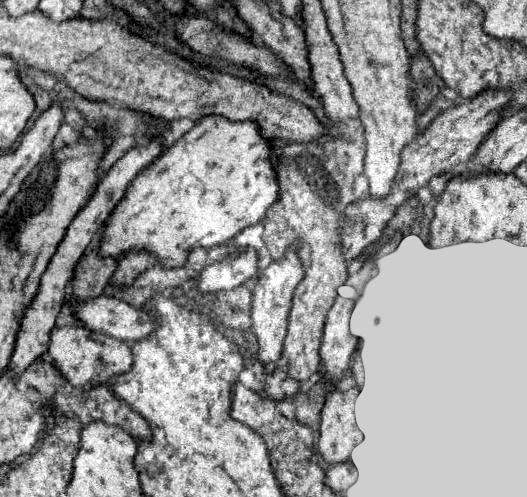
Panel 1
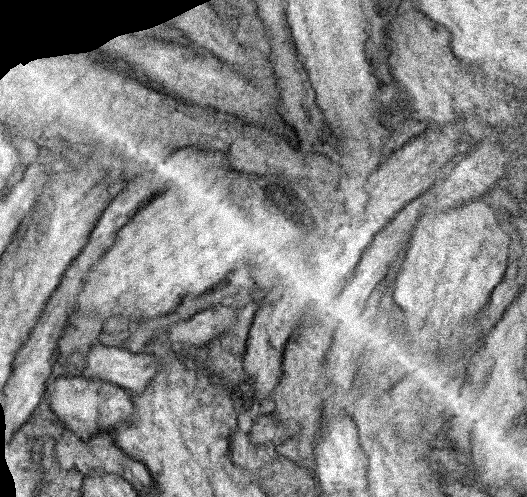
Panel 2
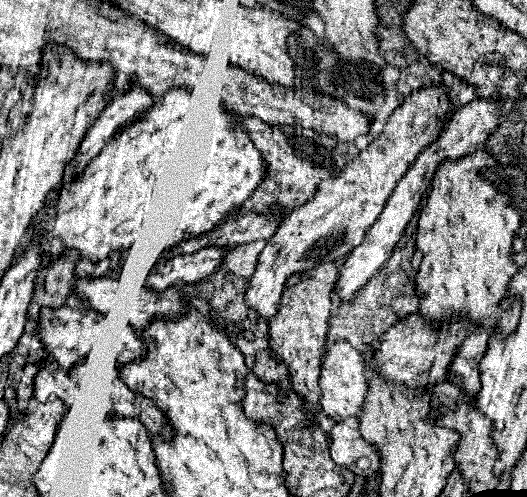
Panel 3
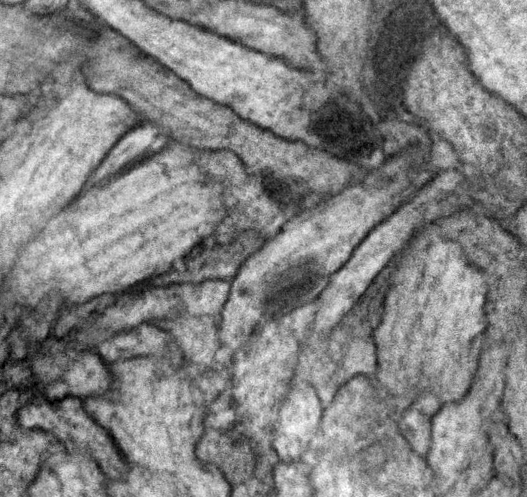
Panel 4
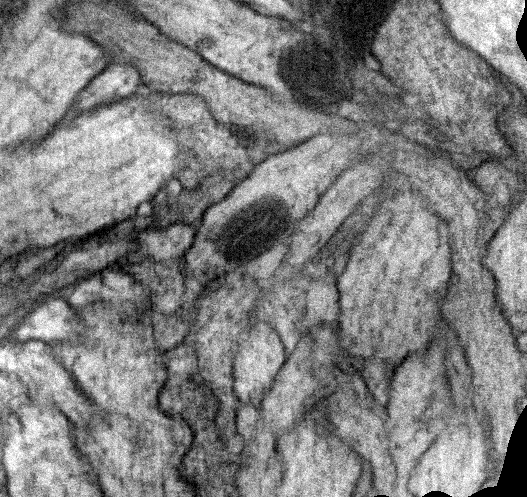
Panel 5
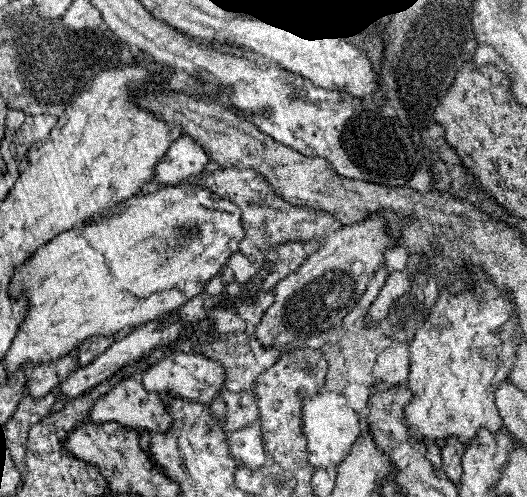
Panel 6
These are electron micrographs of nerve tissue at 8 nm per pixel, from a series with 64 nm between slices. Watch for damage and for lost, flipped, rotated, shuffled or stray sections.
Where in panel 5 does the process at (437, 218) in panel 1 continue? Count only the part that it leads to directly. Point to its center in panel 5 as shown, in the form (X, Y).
(395, 284)

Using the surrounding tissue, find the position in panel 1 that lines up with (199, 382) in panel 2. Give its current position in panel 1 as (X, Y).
(203, 338)

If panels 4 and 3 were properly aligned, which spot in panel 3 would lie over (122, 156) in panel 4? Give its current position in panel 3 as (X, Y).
(114, 118)

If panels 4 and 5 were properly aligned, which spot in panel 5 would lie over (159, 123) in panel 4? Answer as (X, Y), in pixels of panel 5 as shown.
(128, 67)

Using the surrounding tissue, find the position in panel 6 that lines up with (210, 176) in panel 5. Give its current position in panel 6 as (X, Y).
(278, 251)

